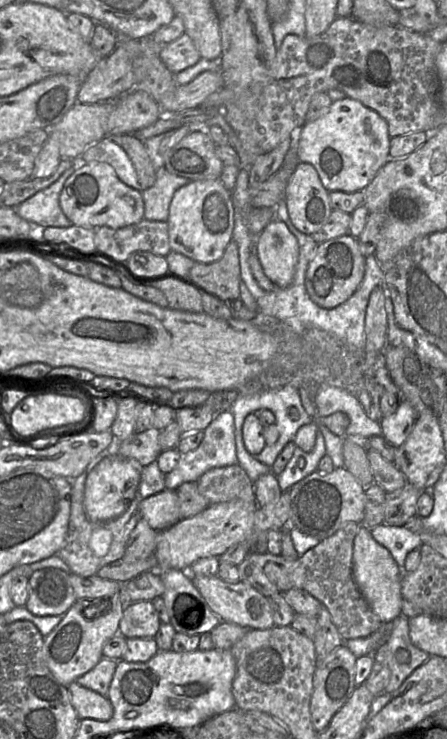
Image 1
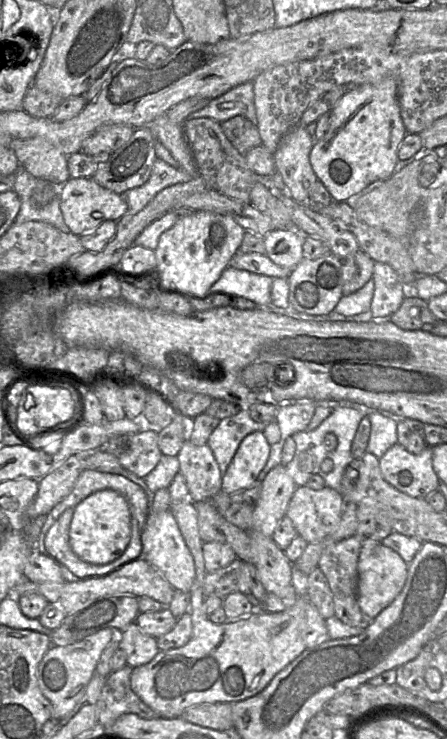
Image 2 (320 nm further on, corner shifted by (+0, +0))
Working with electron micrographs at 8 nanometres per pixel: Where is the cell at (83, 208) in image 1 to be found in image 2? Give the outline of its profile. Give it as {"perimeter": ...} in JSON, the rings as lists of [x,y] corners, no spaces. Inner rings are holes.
{"perimeter":[[[70,177],[63,185],[59,185],[59,198],[63,218],[70,232],[78,236],[93,231],[104,221],[118,221],[128,212],[127,202],[122,195],[102,187],[91,177]]]}

